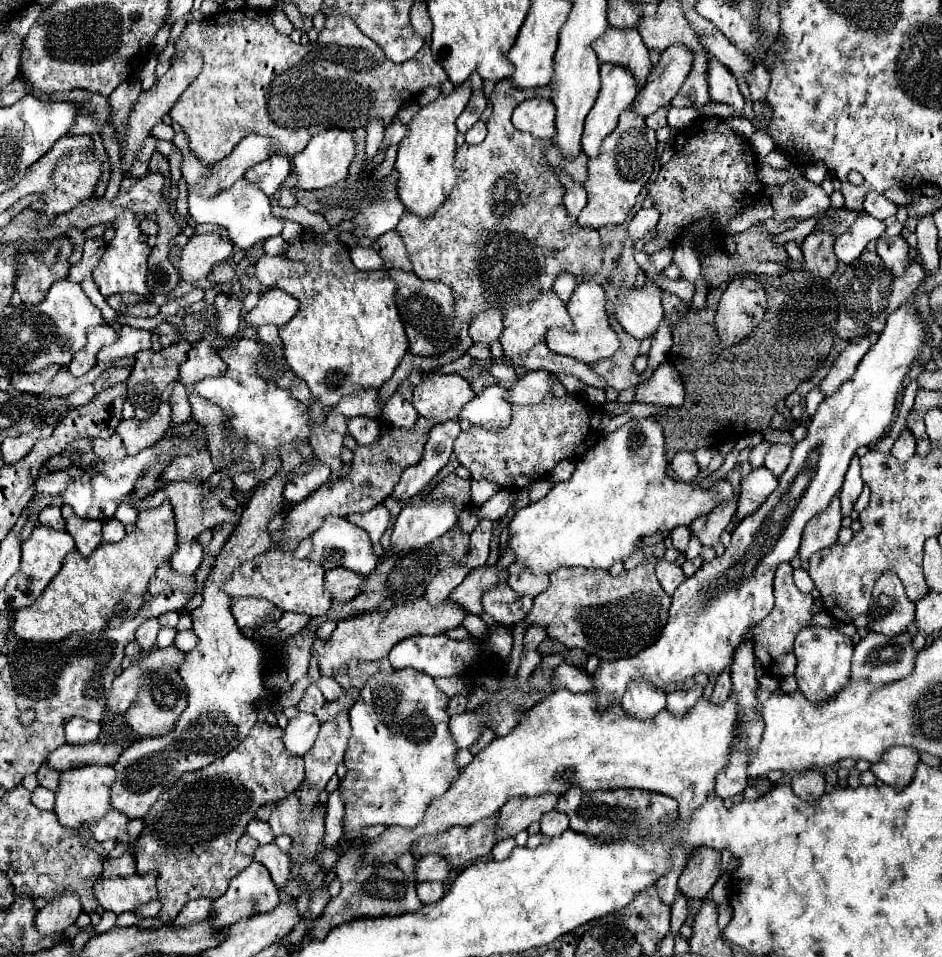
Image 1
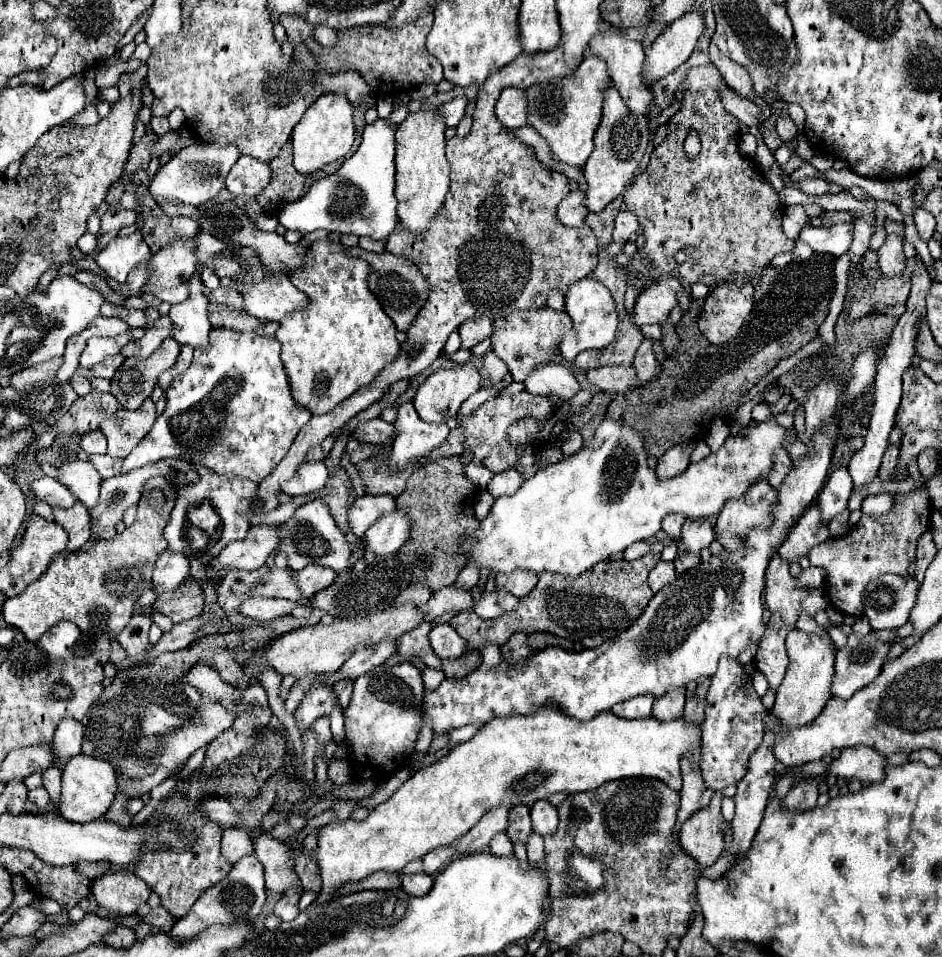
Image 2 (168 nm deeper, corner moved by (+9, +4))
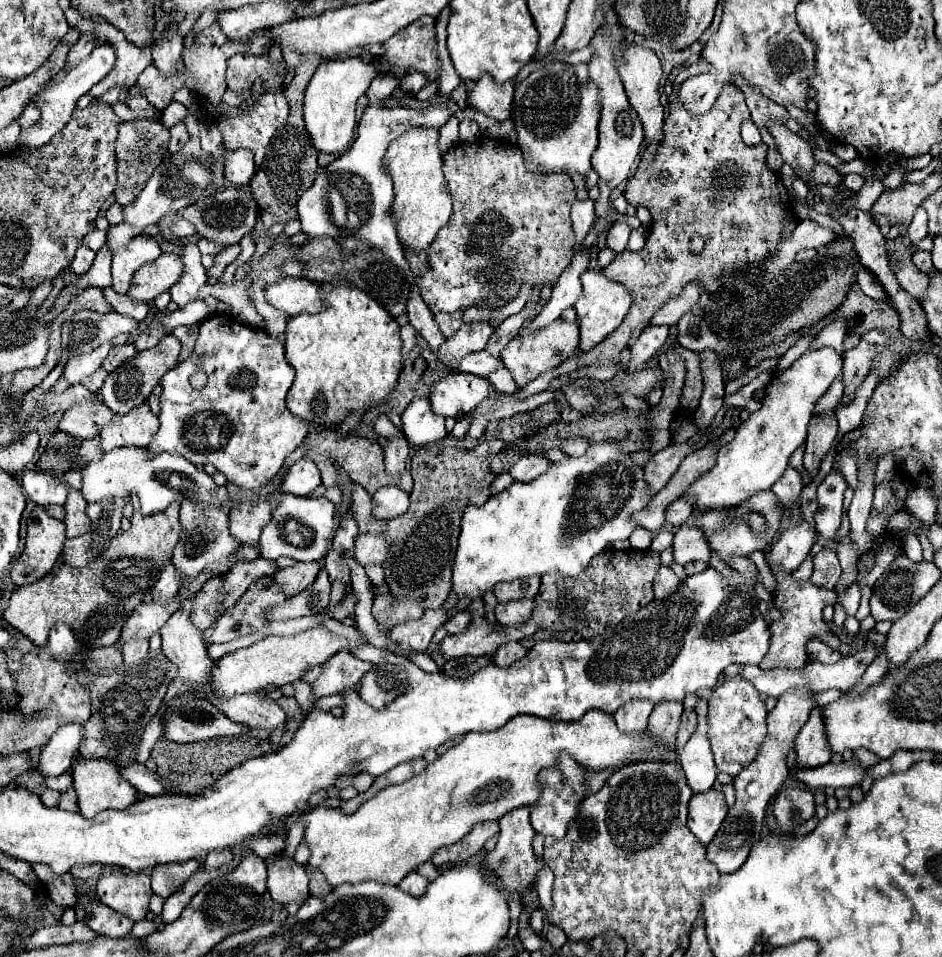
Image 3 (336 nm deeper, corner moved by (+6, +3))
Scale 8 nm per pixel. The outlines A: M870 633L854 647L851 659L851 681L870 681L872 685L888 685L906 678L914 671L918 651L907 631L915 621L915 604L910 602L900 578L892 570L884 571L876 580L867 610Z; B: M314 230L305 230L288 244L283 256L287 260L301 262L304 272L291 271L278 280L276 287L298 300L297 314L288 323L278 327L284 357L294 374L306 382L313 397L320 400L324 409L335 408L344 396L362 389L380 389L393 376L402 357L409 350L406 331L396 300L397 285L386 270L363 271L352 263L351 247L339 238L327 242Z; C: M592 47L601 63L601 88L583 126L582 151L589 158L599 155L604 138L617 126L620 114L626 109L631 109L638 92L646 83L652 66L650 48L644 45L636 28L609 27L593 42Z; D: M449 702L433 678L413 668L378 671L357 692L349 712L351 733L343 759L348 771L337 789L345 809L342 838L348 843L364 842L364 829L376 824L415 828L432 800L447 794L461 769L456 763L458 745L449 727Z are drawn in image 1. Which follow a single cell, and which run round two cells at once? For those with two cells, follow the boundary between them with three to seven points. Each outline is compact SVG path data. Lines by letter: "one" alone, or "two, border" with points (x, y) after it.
A: two, border (870, 631), (883, 635), (896, 635), (906, 631)
B: one
C: two, border (601, 63), (608, 62), (623, 65), (641, 86)
D: one

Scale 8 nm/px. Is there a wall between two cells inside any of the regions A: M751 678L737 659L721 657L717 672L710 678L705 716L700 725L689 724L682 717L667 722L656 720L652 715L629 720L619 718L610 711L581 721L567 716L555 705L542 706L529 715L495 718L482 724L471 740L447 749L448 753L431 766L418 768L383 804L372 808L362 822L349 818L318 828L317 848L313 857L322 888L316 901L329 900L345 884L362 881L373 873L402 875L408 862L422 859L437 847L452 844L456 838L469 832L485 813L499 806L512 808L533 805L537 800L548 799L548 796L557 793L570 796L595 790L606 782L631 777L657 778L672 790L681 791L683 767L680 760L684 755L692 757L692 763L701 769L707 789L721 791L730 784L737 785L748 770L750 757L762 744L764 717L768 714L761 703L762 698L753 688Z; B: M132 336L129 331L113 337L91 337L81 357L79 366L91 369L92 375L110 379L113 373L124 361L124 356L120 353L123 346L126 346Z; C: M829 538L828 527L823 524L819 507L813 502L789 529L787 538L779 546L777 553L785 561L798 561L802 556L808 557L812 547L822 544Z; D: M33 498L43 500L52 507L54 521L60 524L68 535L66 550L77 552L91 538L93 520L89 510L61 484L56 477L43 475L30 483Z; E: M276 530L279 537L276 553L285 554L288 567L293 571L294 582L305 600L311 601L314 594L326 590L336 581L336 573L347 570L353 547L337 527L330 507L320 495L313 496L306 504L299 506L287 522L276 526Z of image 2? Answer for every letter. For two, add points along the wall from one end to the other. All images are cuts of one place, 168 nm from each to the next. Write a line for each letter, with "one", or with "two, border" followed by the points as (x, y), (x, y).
A: two, border (700, 725), (700, 761), (698, 765)
B: two, border (120, 353), (106, 357), (91, 369)
C: one
D: two, border (78, 501), (69, 507), (52, 507)
E: two, border (293, 571), (311, 563), (319, 563), (330, 567), (336, 572)

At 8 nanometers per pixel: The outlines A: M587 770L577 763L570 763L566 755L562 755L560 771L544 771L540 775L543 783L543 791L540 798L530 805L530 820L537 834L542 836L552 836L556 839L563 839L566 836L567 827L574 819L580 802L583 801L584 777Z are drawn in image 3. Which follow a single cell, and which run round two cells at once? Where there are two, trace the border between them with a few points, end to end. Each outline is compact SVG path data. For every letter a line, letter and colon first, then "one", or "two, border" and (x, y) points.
A: one

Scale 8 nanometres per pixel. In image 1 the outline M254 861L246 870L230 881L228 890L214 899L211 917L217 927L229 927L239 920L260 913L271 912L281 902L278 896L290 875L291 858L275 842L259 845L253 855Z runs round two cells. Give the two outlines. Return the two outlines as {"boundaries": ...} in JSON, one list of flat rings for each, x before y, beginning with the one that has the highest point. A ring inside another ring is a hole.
{"boundaries":[[[275,842,259,845,253,855,255,862,265,866,274,881,274,884,282,889,290,875,291,858,284,853]],[[252,862,240,875,232,878,228,890,220,898,214,899,211,917,217,927,227,928,244,918,271,912,281,902,279,892,280,889,274,884,267,868,260,862]]]}

